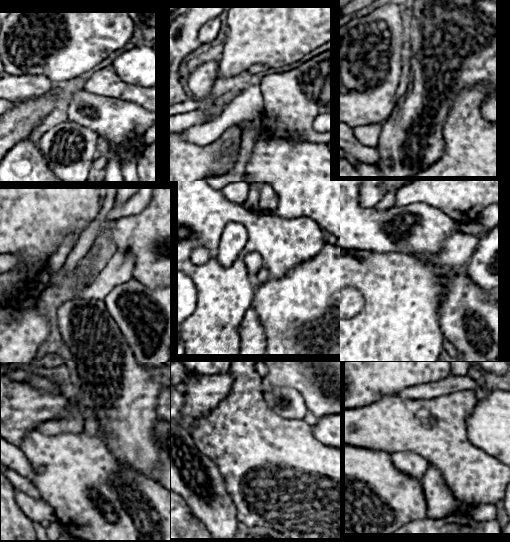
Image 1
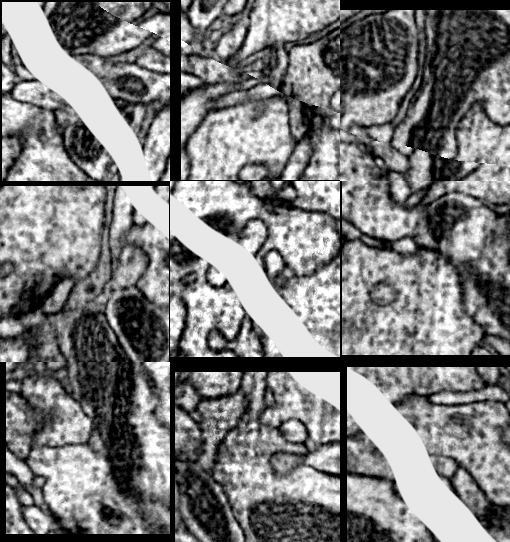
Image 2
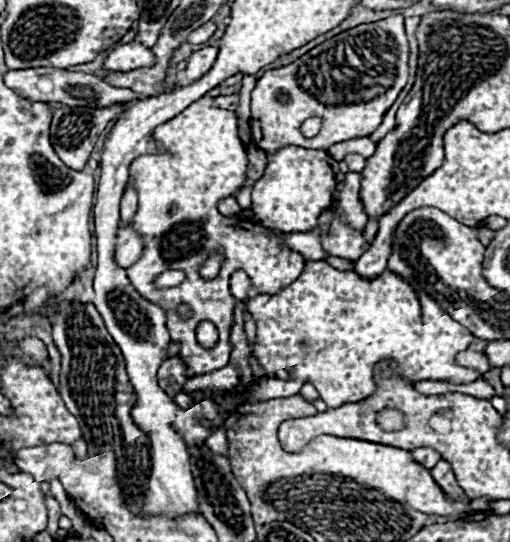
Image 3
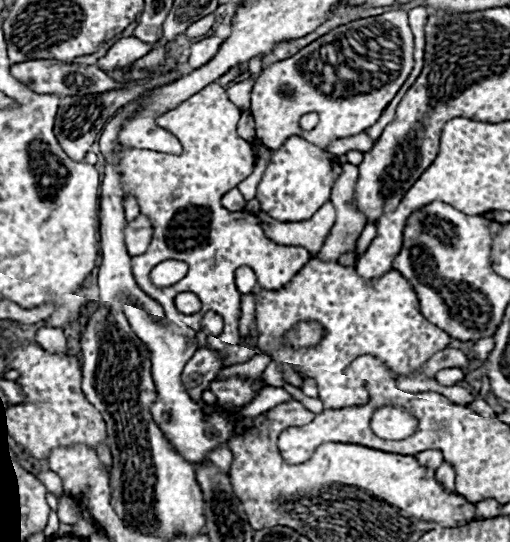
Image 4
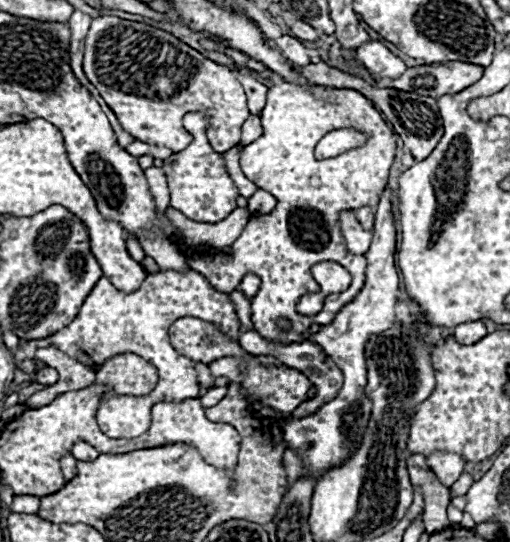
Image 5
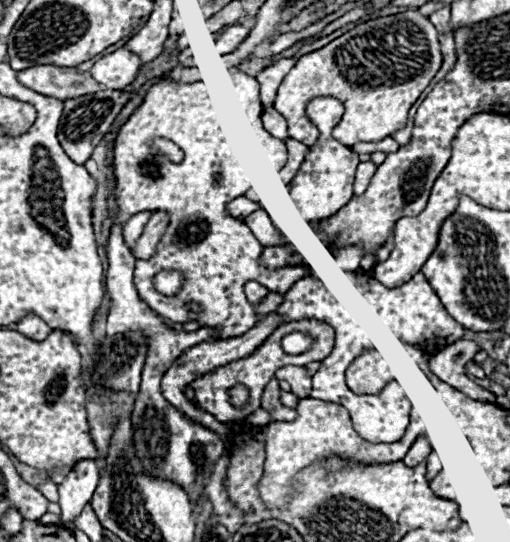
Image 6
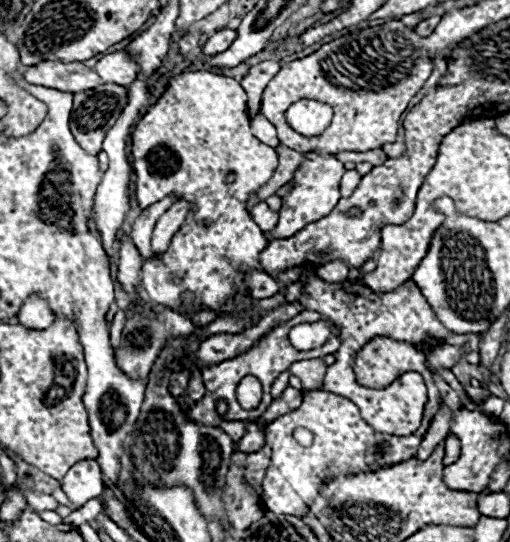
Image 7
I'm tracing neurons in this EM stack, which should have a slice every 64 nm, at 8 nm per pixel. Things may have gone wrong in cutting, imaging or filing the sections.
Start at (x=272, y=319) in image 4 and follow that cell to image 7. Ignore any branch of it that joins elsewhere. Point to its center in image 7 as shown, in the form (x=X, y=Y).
(x=361, y=314)

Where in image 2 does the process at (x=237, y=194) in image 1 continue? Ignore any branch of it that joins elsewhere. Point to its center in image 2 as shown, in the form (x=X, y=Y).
(x=262, y=187)

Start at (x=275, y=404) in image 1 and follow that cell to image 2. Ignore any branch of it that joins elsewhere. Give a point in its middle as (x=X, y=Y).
(x=295, y=431)

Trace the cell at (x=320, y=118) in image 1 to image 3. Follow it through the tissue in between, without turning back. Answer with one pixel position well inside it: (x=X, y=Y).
(x=310, y=128)

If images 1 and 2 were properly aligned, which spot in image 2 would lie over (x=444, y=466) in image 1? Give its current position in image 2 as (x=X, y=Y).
(x=473, y=473)

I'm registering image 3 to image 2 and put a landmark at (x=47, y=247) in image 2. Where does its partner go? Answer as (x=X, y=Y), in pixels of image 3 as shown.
(x=30, y=238)

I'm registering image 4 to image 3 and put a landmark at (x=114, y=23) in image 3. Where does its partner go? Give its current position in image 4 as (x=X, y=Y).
(x=115, y=16)

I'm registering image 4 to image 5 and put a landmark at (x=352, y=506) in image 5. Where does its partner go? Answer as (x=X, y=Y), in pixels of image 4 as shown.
(x=168, y=508)

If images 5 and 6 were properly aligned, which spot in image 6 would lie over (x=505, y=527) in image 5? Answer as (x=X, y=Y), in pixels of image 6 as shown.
(x=1, y=529)

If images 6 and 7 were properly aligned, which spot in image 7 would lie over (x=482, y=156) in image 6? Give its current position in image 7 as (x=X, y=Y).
(x=468, y=163)

